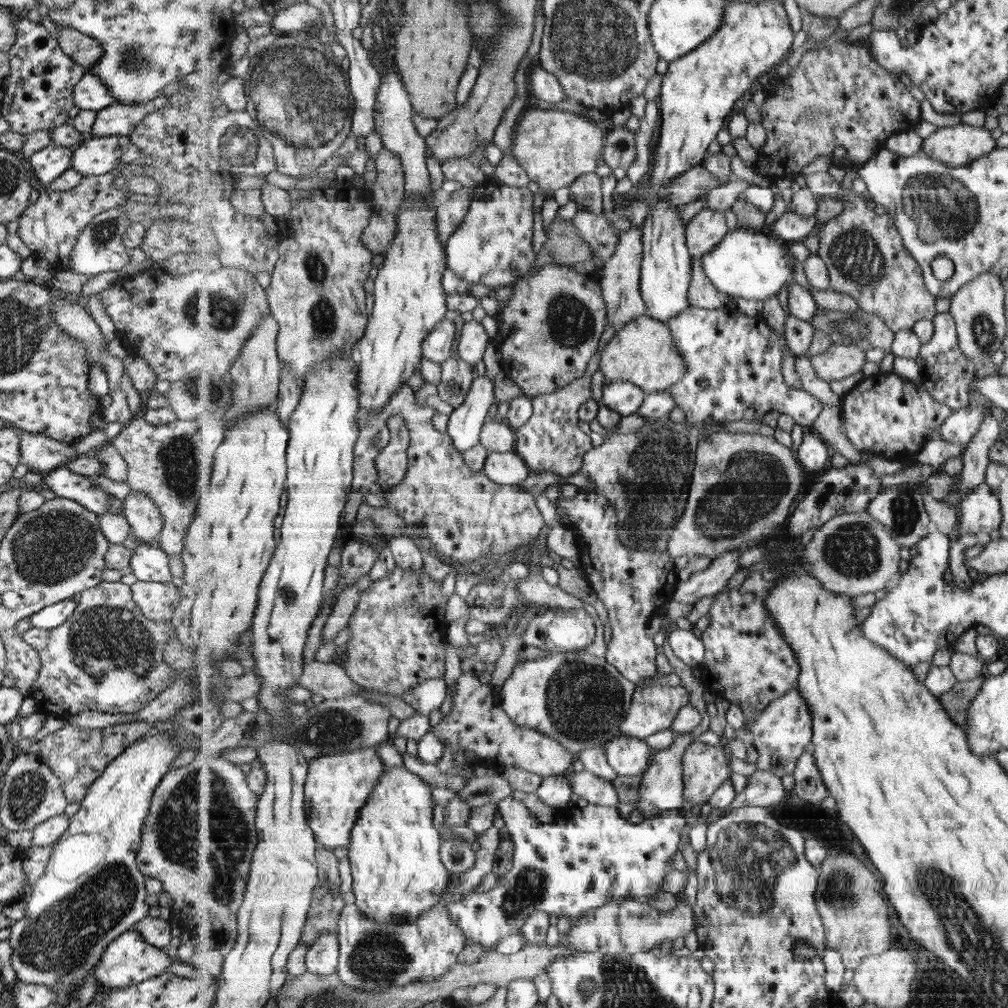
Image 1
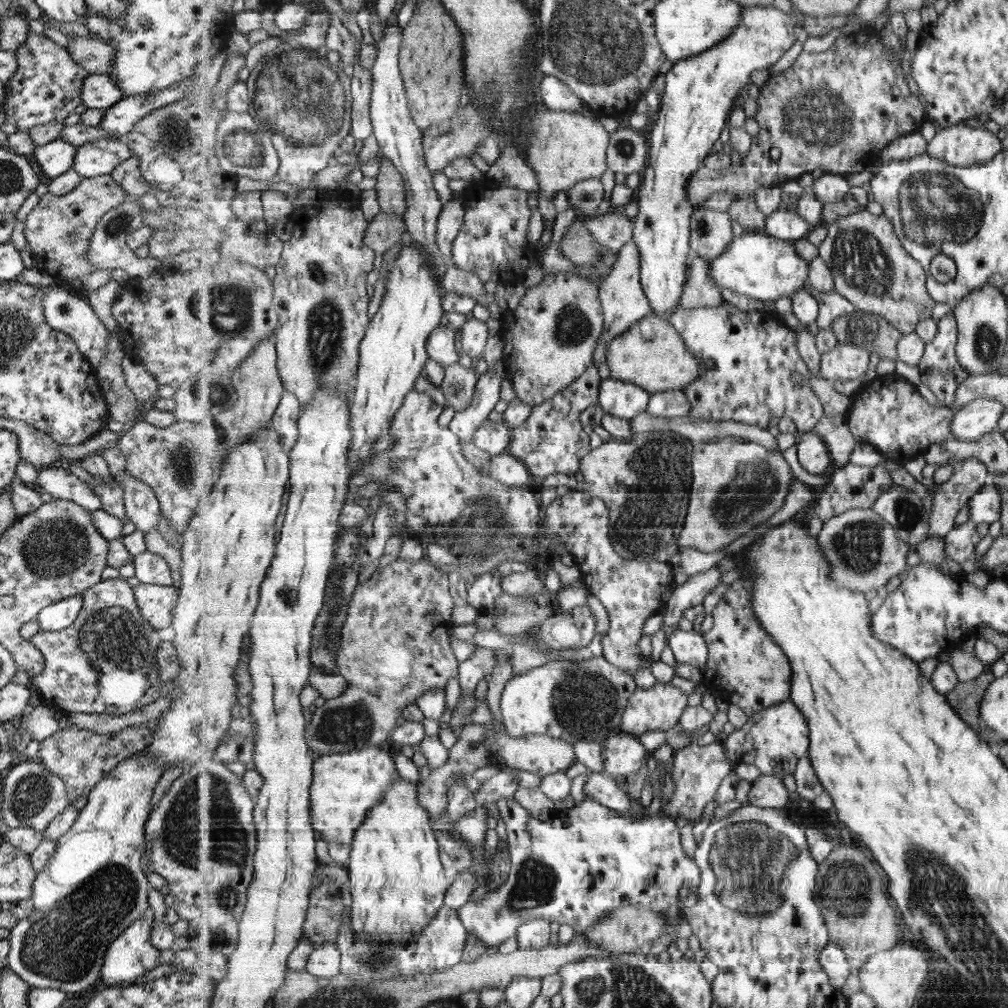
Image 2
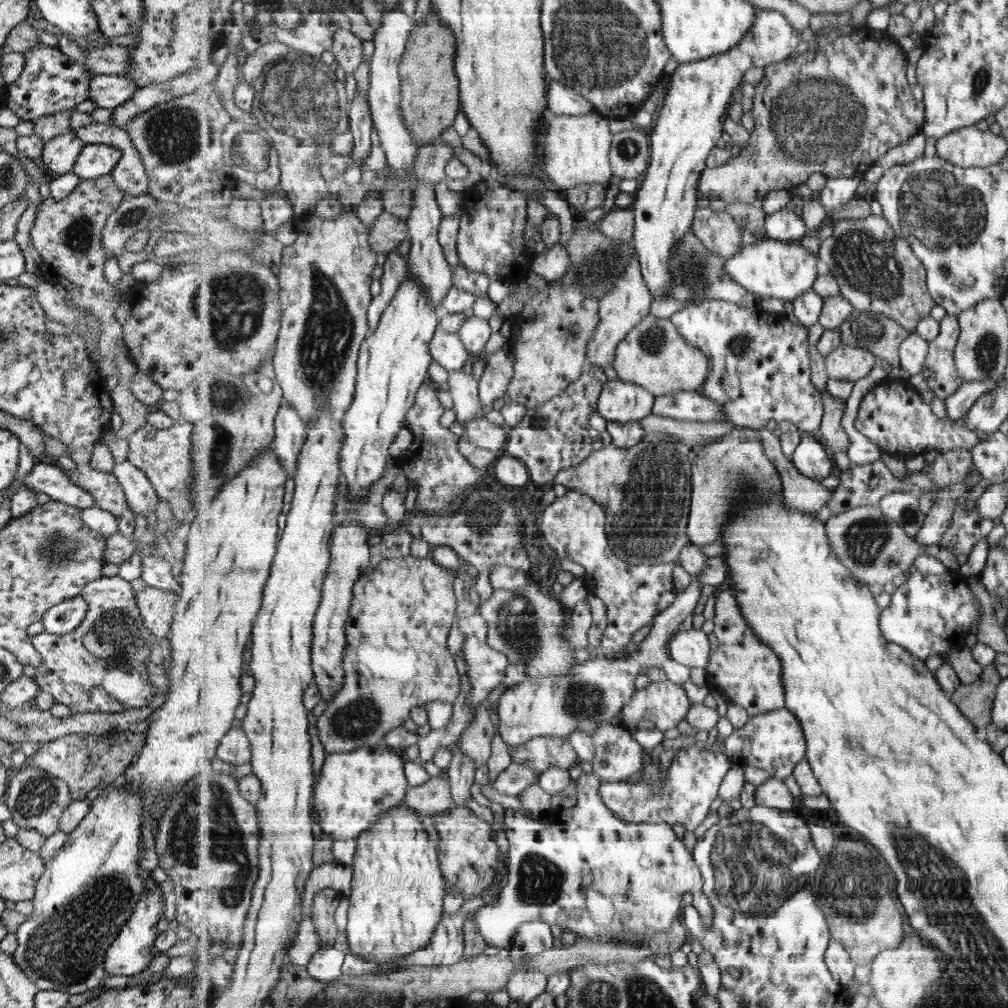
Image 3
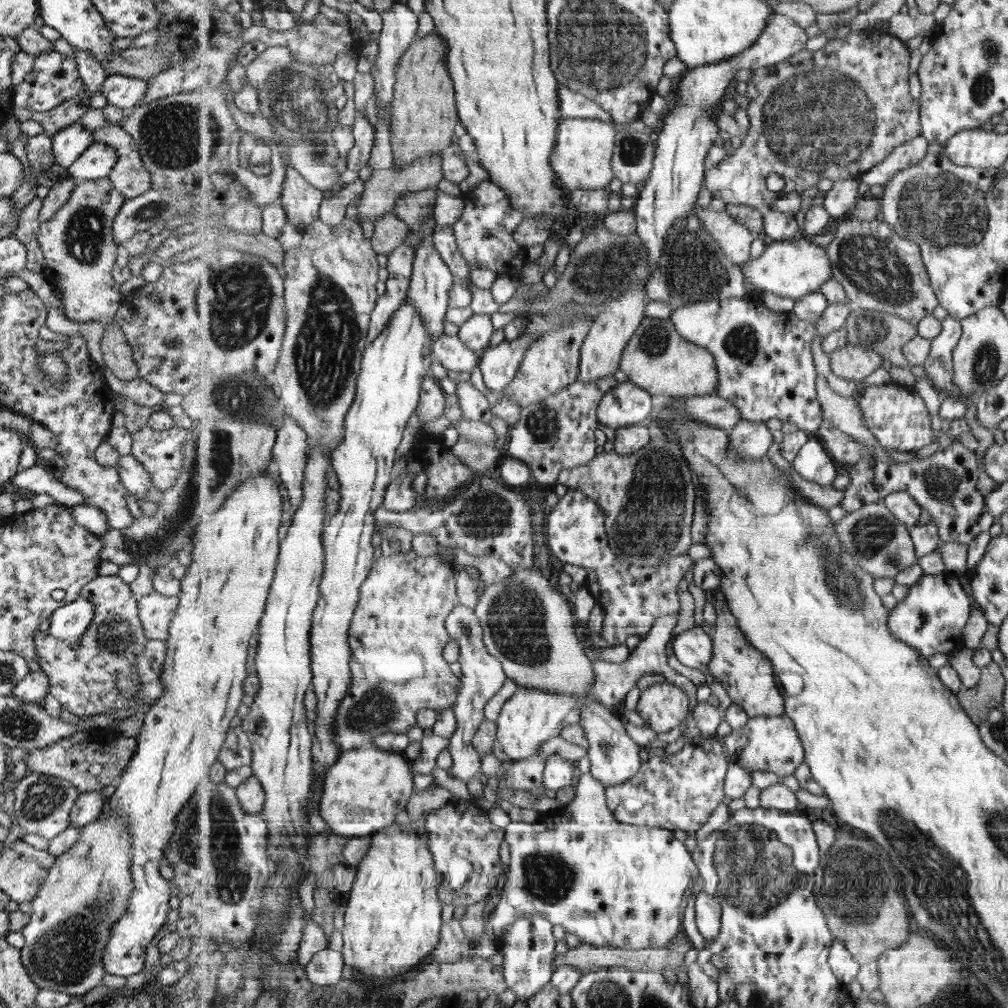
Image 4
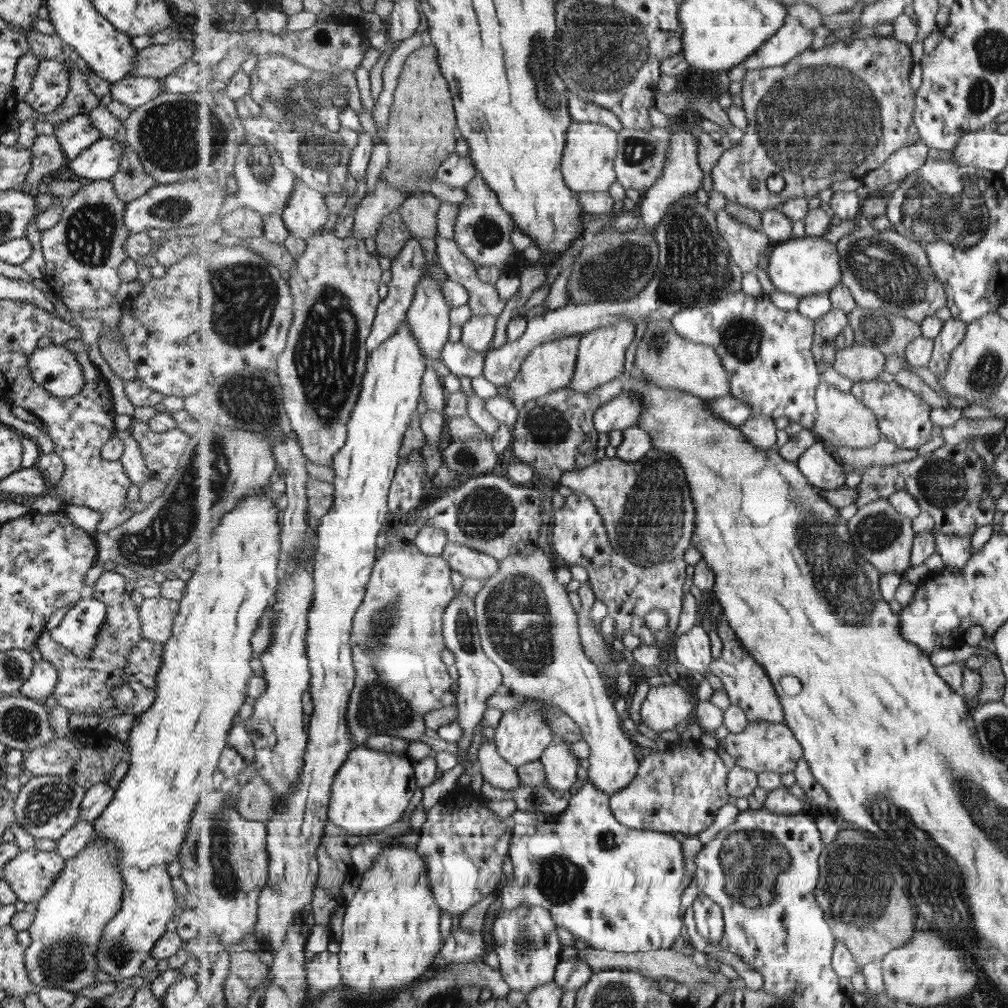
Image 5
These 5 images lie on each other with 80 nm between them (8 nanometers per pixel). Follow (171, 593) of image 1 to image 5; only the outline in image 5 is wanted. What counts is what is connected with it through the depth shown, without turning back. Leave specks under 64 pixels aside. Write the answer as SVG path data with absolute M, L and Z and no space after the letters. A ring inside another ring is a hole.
M161 595L144 598L138 607L142 638L163 644L171 634L177 609L176 600L169 600Z

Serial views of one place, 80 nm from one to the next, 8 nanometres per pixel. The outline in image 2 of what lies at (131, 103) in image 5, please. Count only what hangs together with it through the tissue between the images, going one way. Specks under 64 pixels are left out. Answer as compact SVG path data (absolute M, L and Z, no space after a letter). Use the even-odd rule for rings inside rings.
M107 73L88 74L81 83L80 103L86 109L97 108L104 111L123 98L122 92Z

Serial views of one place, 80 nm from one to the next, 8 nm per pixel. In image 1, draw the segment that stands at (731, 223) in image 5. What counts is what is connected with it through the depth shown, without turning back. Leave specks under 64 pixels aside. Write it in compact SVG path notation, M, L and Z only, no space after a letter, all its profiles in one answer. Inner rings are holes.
M705 208L687 225L687 246L693 258L702 259L711 254L729 234L723 212Z

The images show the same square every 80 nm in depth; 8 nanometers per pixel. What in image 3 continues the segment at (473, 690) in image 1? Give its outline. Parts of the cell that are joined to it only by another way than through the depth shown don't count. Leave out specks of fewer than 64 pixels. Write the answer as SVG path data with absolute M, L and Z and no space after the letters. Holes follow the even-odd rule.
M567 737L533 738L517 750L510 750L510 756L511 762L534 768L539 776L552 766L569 769L580 761L580 756Z

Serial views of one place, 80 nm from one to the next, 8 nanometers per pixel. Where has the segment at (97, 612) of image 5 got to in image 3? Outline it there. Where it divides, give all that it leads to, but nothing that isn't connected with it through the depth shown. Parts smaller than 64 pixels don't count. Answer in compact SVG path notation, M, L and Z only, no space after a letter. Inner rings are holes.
M80 595L51 605L40 618L44 631L50 635L62 635L79 626L87 610L86 602Z

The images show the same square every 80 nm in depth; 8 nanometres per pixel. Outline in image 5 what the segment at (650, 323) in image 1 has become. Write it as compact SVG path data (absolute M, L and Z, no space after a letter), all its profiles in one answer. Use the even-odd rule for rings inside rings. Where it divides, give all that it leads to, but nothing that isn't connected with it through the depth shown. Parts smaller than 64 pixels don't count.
M669 319L651 322L636 346L634 370L646 380L664 386L684 390L705 400L731 395L730 376L715 348L695 343L679 336Z

